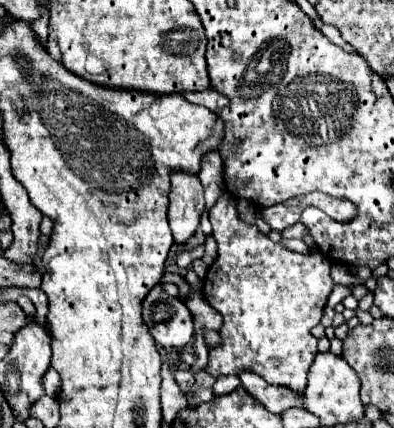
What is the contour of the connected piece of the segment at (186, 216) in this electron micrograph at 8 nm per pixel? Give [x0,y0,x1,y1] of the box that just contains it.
[168,170,204,244]

